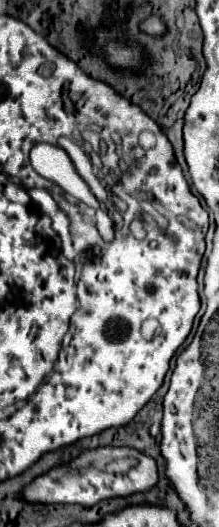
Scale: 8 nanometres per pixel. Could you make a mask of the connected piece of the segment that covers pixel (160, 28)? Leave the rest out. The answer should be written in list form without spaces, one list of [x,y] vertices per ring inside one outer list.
[[[150,16],[144,22],[140,22],[140,30],[150,36],[164,36],[166,34],[166,22],[160,16]]]

